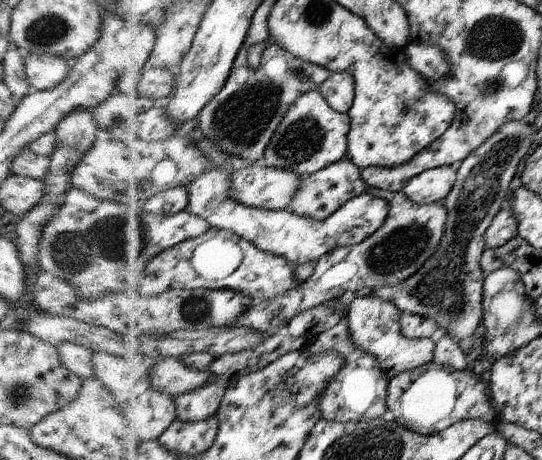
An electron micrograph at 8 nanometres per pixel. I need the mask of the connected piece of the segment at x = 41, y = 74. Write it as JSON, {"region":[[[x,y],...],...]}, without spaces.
{"region":[[[24,53],[25,71],[30,85],[39,91],[50,90],[71,71],[71,64],[65,57]]]}

